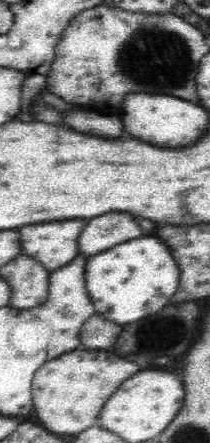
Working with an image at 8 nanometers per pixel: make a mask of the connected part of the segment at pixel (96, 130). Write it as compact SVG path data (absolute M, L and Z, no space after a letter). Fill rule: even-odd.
M67 111L65 123L71 125L79 133L101 137L101 139L119 139L123 135L123 123L117 117L103 117L103 115L95 115L95 113Z

